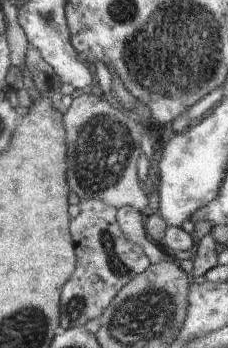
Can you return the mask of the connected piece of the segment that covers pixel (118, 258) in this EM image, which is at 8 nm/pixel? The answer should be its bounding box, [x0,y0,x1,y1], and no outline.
[60,200,152,330]

